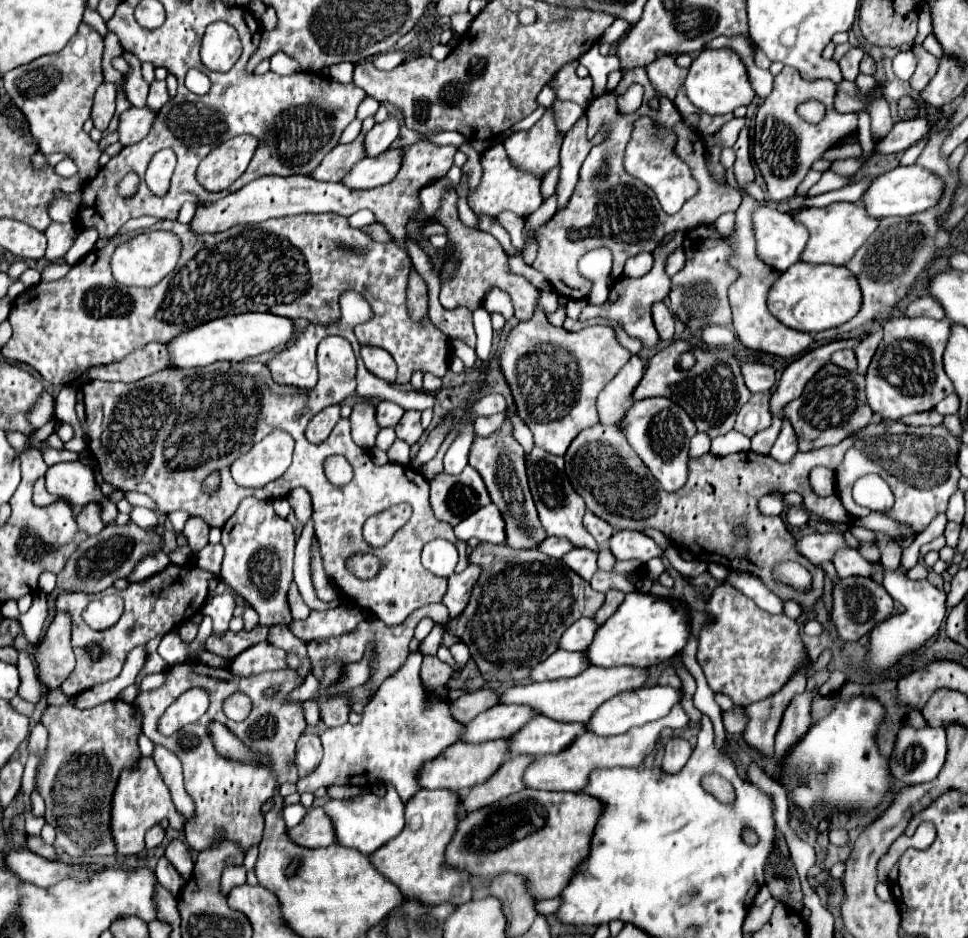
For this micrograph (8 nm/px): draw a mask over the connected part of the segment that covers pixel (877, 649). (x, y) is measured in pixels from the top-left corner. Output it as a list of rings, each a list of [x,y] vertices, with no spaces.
[[[877,534],[875,544],[881,550],[879,562],[885,566],[883,586],[891,594],[891,598],[897,598],[905,606],[903,614],[887,618],[879,626],[875,626],[871,636],[869,636],[871,638],[871,650],[867,654],[867,668],[869,668],[871,674],[887,674],[889,668],[893,664],[897,664],[903,654],[915,652],[923,642],[927,642],[937,632],[937,628],[945,620],[947,592],[931,586],[927,580],[909,580],[907,574],[899,574],[897,570],[901,566],[901,546],[895,540],[891,540],[885,534]]]

